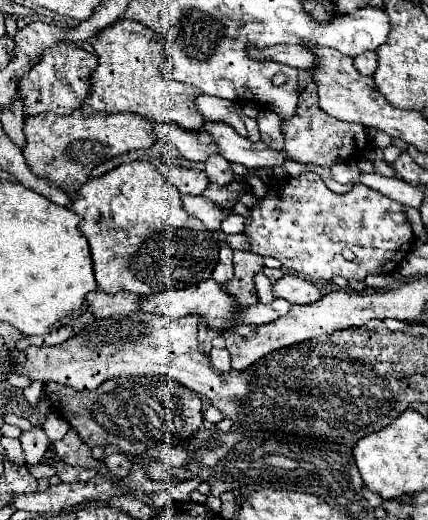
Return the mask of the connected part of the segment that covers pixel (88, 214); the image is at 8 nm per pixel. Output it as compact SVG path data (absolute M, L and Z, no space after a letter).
M148 162L120 164L100 178L90 178L70 208L82 216L78 228L90 244L96 282L108 294L122 290L160 294L212 278L218 262L218 240L184 210L178 188Z

